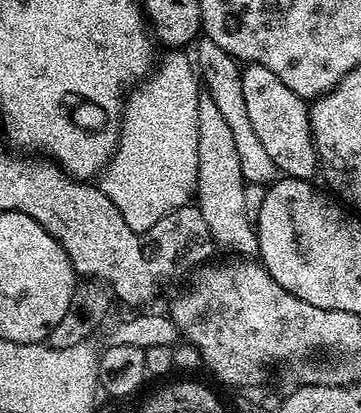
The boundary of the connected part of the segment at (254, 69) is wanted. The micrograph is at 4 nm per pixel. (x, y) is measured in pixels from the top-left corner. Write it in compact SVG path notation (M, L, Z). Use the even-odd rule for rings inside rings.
M248 64L241 69L242 93L250 123L276 169L285 177L313 179L319 171L316 148L312 144L312 125L307 101L294 94L276 74L261 64Z

